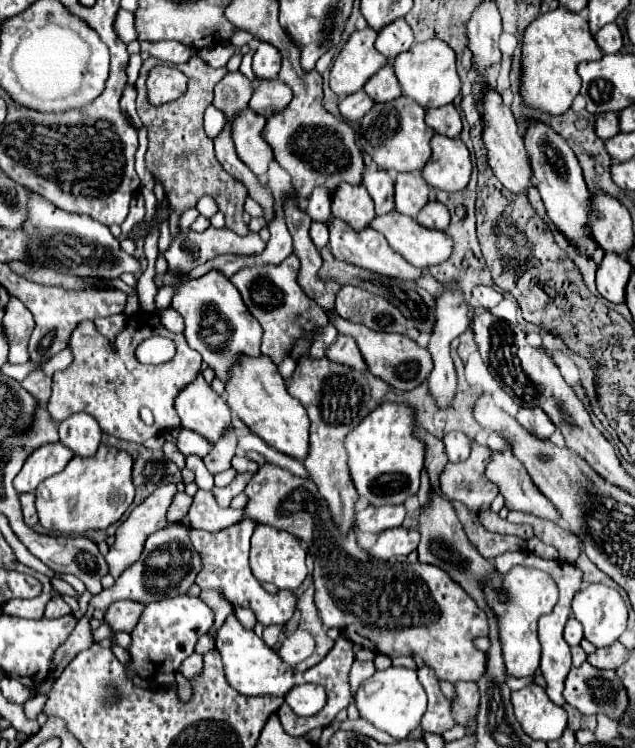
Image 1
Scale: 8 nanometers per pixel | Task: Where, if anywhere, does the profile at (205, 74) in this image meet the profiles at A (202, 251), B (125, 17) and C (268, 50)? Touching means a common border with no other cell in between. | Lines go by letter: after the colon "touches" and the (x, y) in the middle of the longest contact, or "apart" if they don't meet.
A: touches (236, 232)
B: apart
C: apart

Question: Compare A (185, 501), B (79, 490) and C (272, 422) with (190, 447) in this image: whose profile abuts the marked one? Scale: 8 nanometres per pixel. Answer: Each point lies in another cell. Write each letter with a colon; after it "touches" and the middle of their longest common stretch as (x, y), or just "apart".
A: apart
B: apart
C: apart

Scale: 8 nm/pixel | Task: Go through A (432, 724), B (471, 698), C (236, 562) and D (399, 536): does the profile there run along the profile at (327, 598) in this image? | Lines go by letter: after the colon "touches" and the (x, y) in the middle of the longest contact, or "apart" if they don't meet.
A: touches (433, 671)
B: touches (465, 680)
C: touches (249, 522)
D: touches (378, 557)

